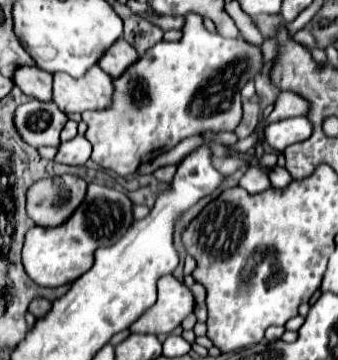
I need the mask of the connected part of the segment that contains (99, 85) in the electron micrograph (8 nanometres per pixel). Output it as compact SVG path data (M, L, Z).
M91 66L85 78L71 78L69 74L53 74L53 102L69 112L103 110L111 104L113 84L111 76L99 66Z

